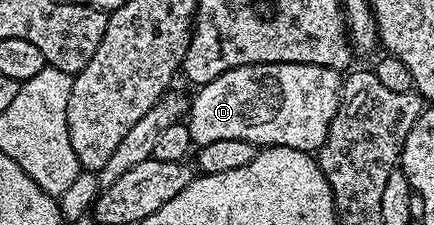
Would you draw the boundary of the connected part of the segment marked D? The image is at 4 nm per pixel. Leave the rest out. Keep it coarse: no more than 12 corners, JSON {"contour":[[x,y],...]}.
{"contour":[[259,63],[191,96],[196,145],[319,152],[341,72]]}

